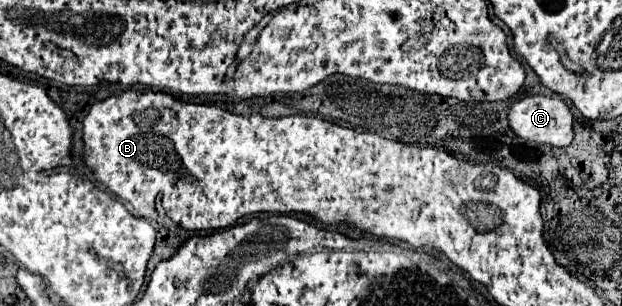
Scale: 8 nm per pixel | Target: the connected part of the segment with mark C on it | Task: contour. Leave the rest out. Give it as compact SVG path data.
M547 96L521 98L509 108L507 118L509 118L511 130L519 138L525 138L525 140L549 144L549 146L557 146L557 148L569 146L573 140L573 116L571 116L569 108L565 106L565 102L559 98L547 98Z

